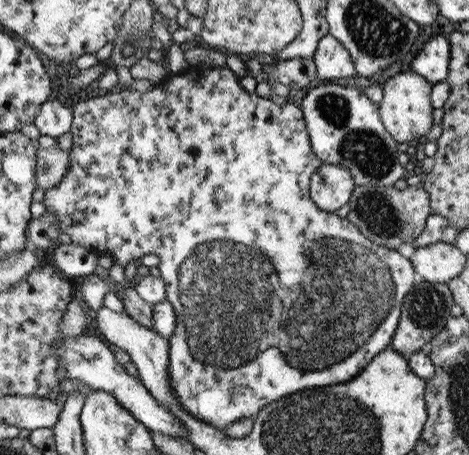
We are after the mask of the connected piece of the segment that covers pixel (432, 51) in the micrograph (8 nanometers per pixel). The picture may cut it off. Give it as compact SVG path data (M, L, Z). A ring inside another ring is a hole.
M444 36L432 37L413 59L413 73L432 84L448 79L451 71L451 42Z

